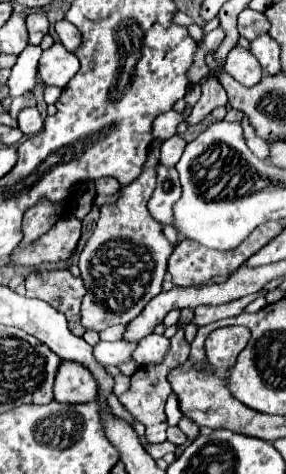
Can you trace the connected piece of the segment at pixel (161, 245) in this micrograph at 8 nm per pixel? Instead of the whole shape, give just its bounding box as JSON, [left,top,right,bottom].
[79,140,173,332]

